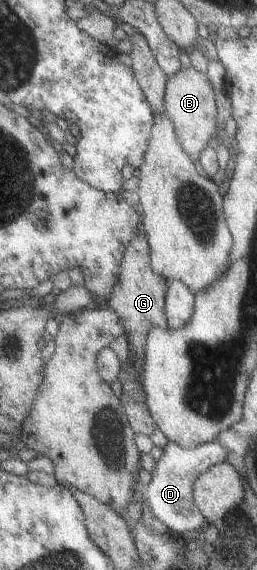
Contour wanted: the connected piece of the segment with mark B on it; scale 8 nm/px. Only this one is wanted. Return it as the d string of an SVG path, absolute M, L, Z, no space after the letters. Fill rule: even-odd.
M193 66L181 69L170 78L166 92L166 113L176 124L181 144L193 160L201 158L208 150L209 142L218 136L220 123L216 94L215 86L207 73Z

